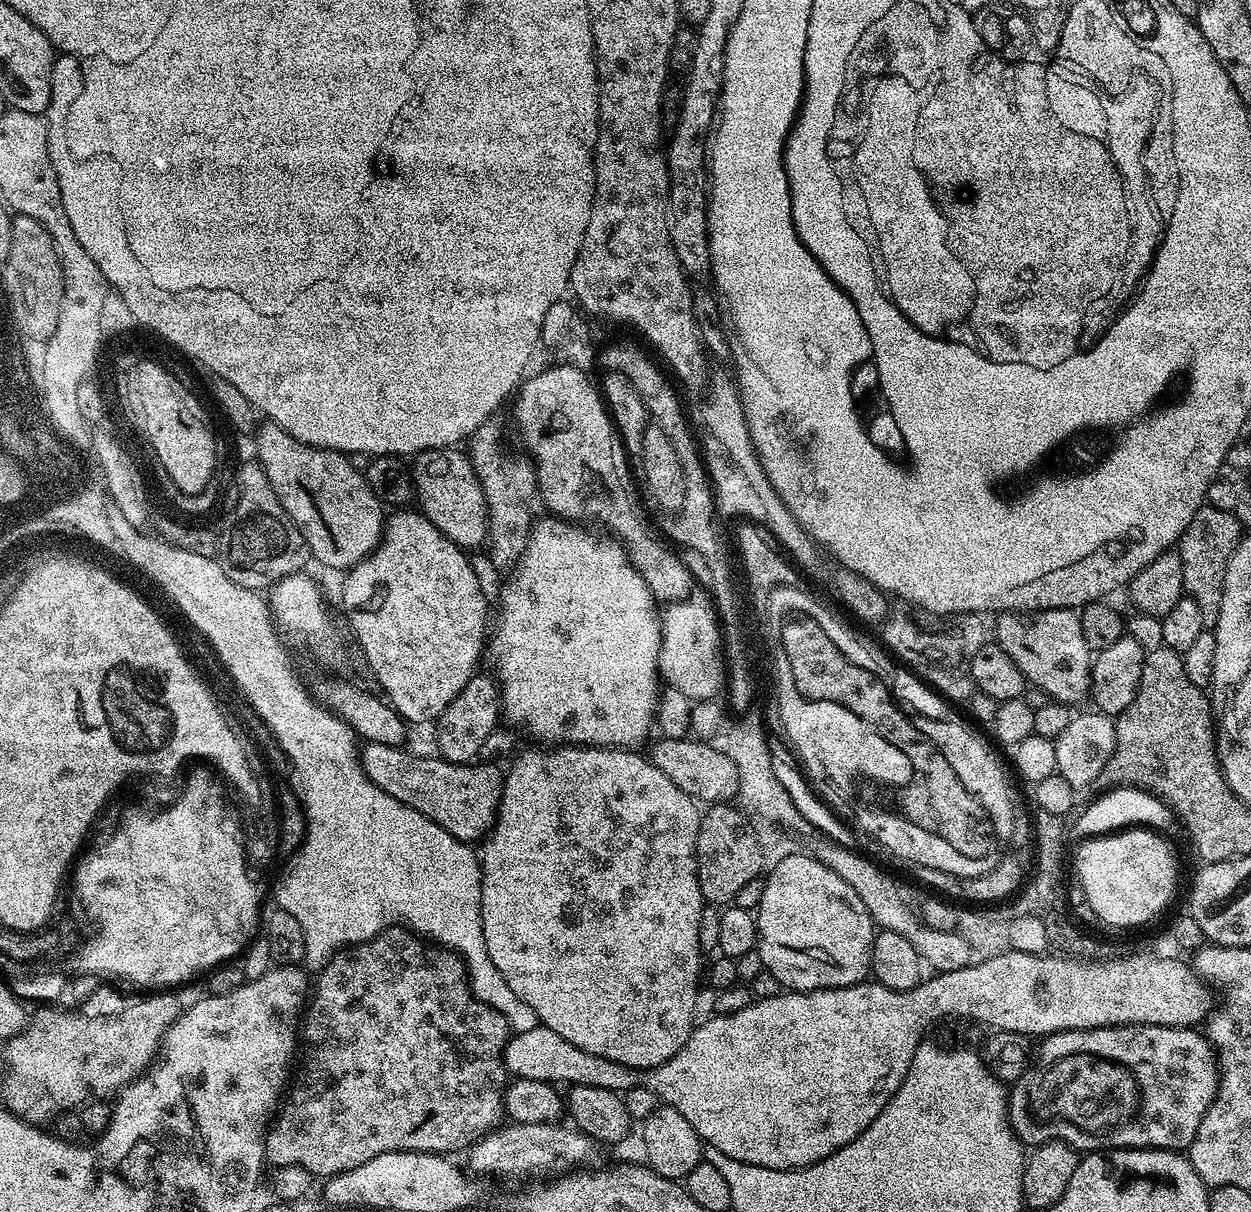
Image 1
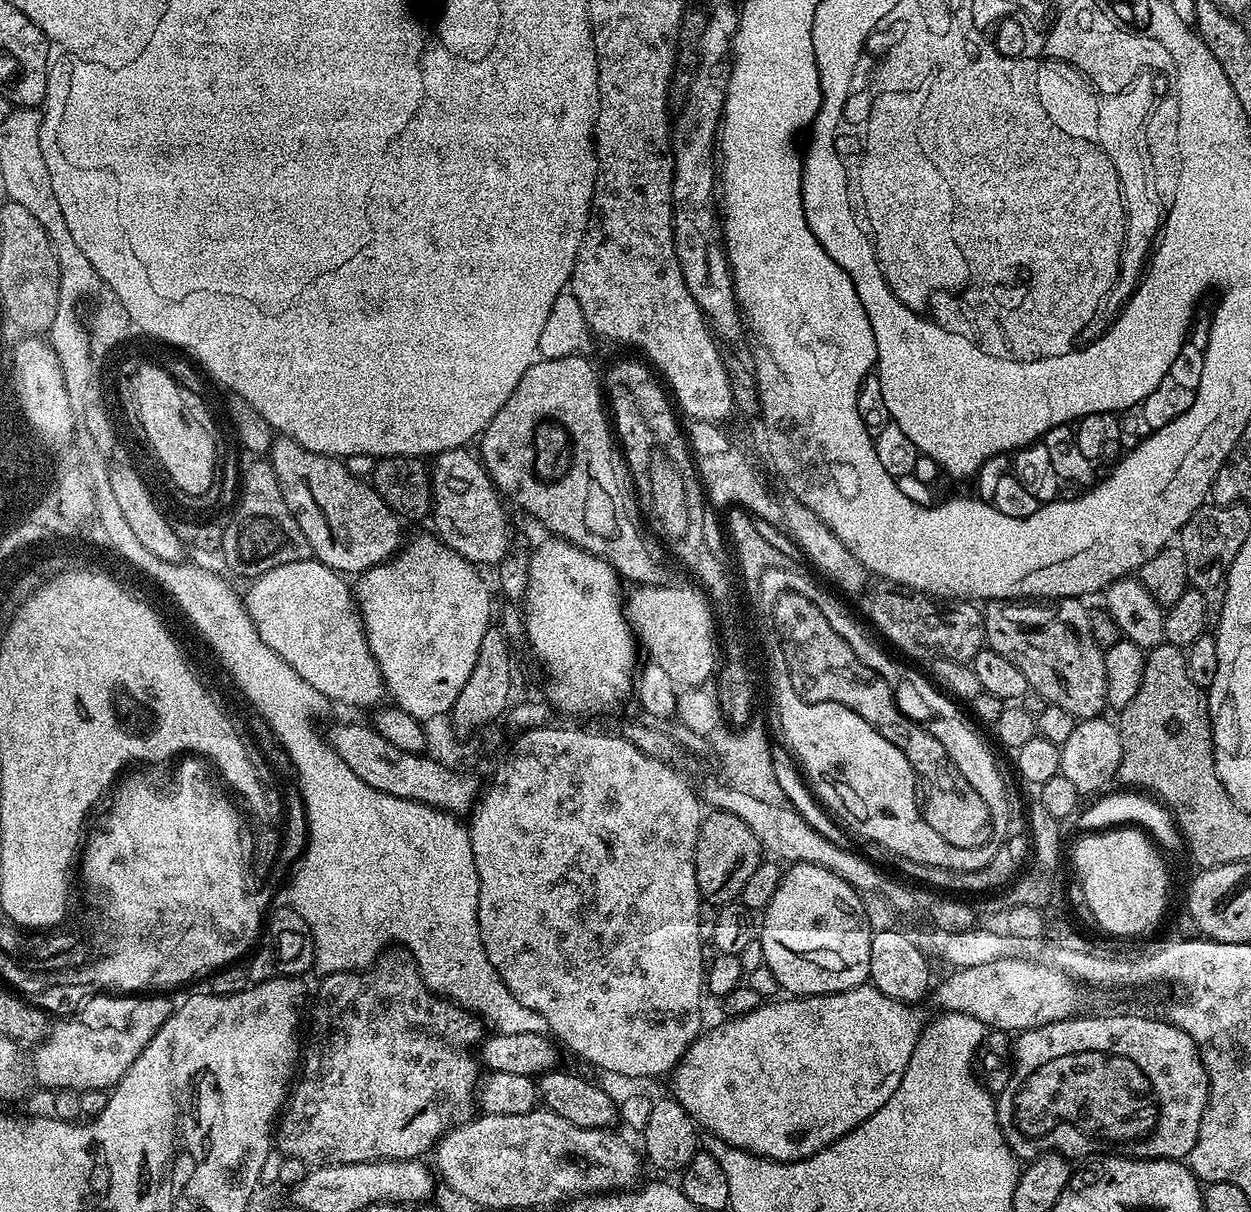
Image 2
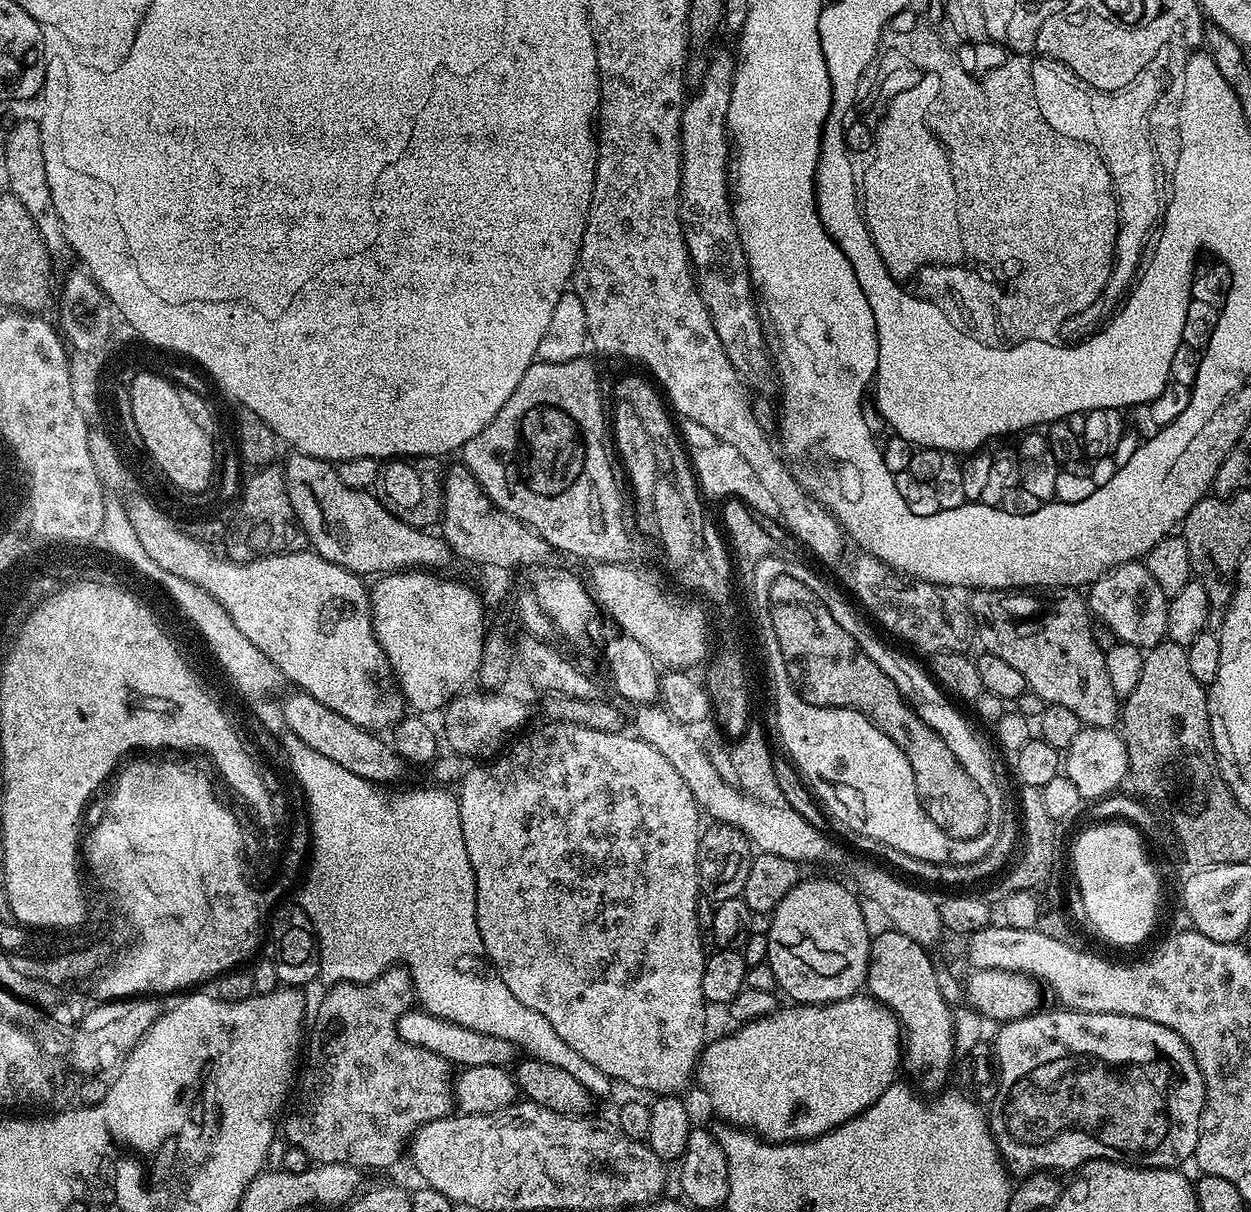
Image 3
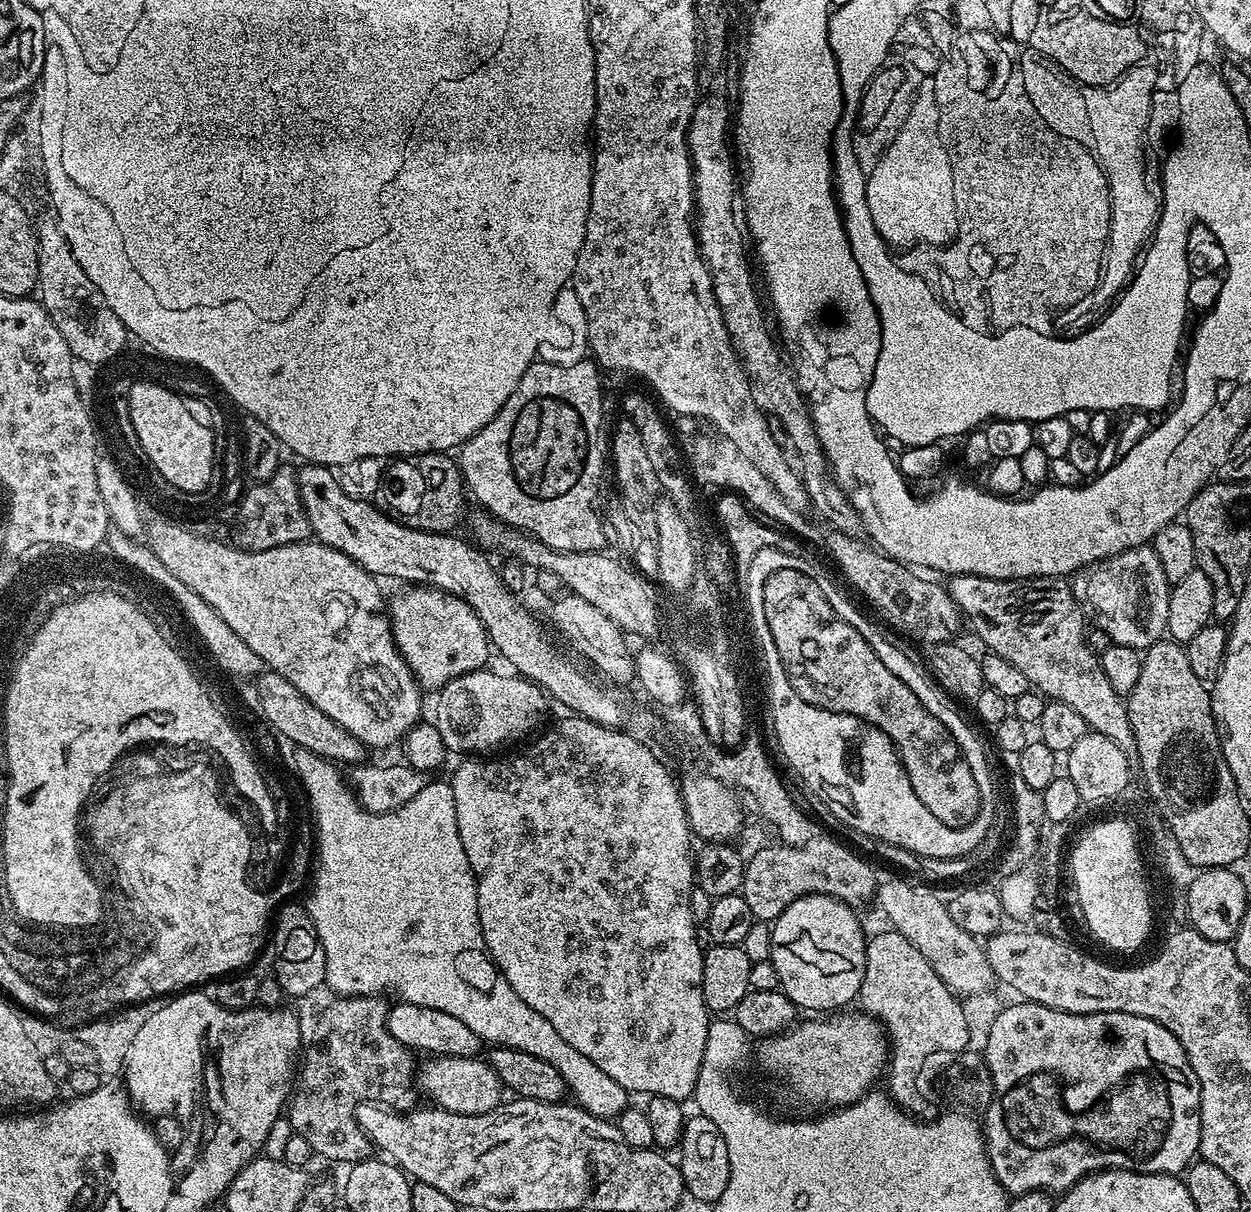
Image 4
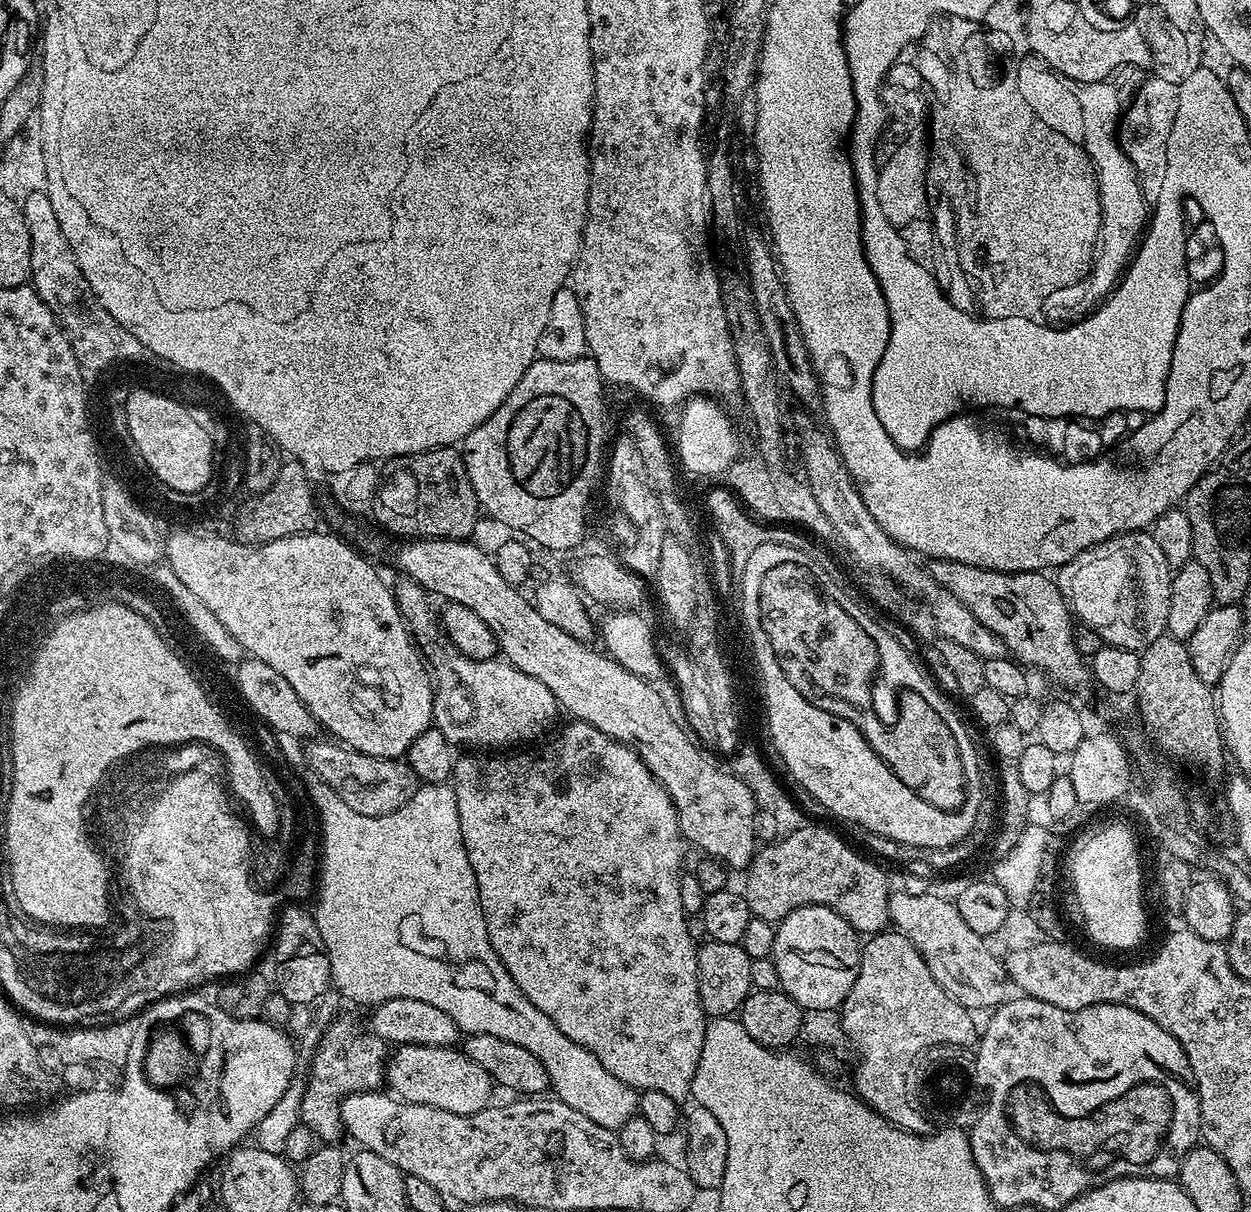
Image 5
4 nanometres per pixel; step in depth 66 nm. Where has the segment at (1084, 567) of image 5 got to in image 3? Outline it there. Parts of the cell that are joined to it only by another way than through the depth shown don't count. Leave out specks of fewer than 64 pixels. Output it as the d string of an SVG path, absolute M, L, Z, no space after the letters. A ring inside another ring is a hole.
M1133 562L1111 568L1105 576L1100 576L1087 589L1086 599L1089 613L1099 623L1105 624L1117 641L1132 644L1141 650L1153 648L1168 635L1166 618L1168 617L1169 597L1154 576L1150 574L1147 563Z

